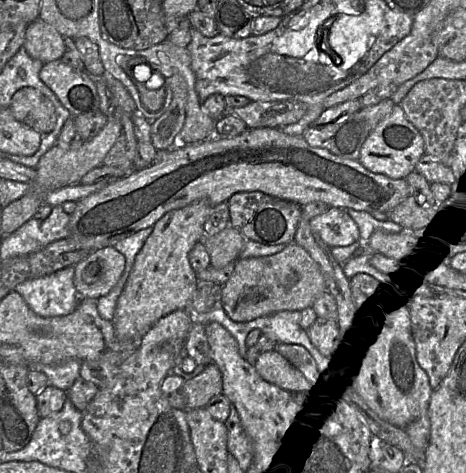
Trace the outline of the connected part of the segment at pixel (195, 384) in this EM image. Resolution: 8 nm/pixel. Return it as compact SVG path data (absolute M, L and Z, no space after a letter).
M213 363L206 365L200 374L185 380L183 384L187 410L206 407L211 398L222 392L222 374Z

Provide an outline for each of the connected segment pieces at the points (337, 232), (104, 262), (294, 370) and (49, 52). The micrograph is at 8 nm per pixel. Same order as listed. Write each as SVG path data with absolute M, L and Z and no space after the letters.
M329 208L309 221L311 230L329 247L345 247L360 240L359 228L347 210Z
M114 247L92 251L74 266L74 285L81 299L106 296L119 282L126 258Z
M275 351L258 356L254 367L265 381L286 391L304 392L315 389L314 382L307 374Z
M38 18L27 28L24 48L30 57L45 64L62 58L64 37L53 26Z

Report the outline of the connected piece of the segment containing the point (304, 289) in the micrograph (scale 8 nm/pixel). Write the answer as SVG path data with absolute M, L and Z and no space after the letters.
M292 242L277 254L239 260L230 279L220 288L220 304L231 320L244 323L281 311L302 311L324 291L325 280L318 264Z

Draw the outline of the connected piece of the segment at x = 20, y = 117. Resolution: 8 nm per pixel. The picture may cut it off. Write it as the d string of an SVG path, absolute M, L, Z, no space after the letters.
M33 87L17 90L12 96L10 109L16 120L41 134L50 133L57 122L53 102Z

